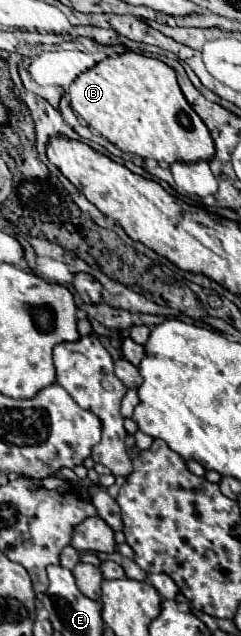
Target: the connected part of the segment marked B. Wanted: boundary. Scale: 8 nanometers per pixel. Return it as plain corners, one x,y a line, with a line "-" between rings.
125,51
119,55
105,57
95,67
83,71
69,85
69,97
71,97
71,109
79,117
83,117
89,123
89,127
97,129
121,151
129,151
139,157
147,157
153,161
165,161
165,163
199,161
199,159
209,161
215,153
207,127
197,117
197,113
191,109
191,105
187,105
187,101
177,85
175,71
155,57
145,57
135,51

